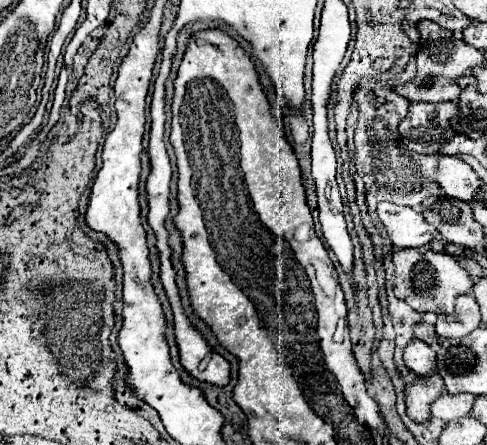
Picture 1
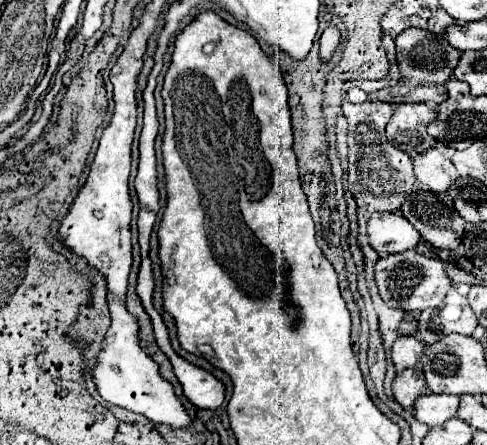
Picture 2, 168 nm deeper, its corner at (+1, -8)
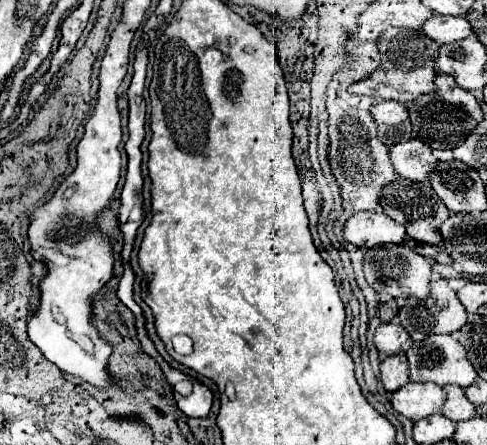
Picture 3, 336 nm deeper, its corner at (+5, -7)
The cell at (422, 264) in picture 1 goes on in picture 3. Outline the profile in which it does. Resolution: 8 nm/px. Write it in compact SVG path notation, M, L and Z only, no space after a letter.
M379 245L365 251L365 279L377 293L389 293L395 299L425 299L431 295L431 265L427 259L405 245Z

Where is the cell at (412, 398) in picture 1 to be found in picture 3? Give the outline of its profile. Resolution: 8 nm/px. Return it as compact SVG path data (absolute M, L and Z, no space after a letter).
M395 355L381 361L381 383L389 393L409 383L409 363L405 355Z

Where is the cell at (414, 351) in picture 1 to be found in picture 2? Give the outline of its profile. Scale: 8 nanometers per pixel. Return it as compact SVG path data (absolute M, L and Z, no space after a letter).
M399 336L399 340L395 340L395 344L391 346L391 360L397 370L411 368L419 364L423 350L425 348L417 336Z

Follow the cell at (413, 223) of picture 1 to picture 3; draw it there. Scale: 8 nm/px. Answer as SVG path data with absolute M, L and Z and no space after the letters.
M359 211L347 219L343 237L357 247L377 247L385 243L401 245L405 241L405 227L377 211Z

